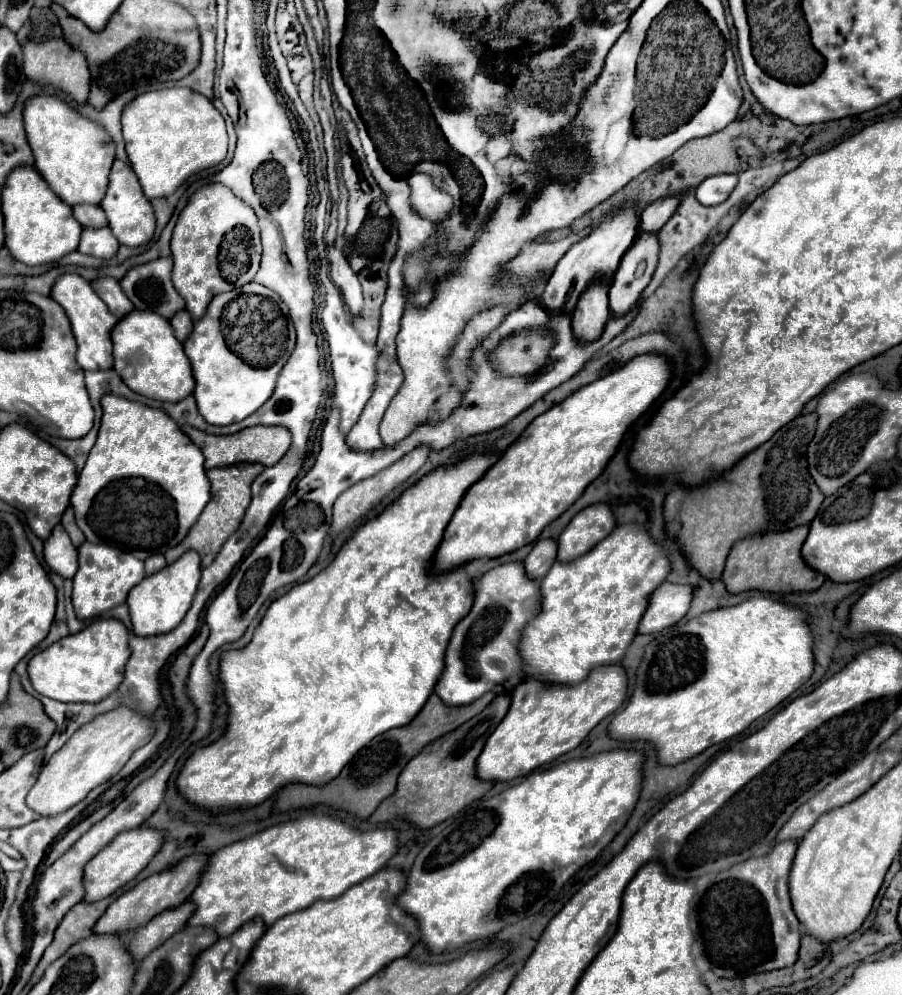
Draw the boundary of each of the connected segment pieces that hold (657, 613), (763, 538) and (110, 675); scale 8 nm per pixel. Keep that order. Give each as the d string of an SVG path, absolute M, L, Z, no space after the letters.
M664 582L654 592L654 598L650 598L650 606L642 616L638 632L652 634L670 628L688 612L690 602L692 602L692 588L688 584Z
M808 524L796 526L792 530L784 532L764 532L754 534L738 540L726 560L726 568L722 574L722 580L726 588L736 594L744 590L762 590L762 592L800 592L800 590L816 590L822 586L826 576L822 572L816 572L810 568L800 548L808 536Z
M100 618L100 620L92 622L90 626L86 626L84 630L80 630L78 634L66 636L66 638L54 642L50 648L34 654L32 660L28 662L28 676L30 676L34 690L42 696L52 698L52 700L58 700L58 702L100 702L108 694L112 694L118 688L118 684L122 682L124 666L126 666L128 658L130 658L130 648L128 648L126 626L116 618Z

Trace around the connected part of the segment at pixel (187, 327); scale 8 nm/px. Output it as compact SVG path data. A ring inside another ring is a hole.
M186 310L178 312L178 314L176 314L176 318L172 318L172 320L170 320L170 324L172 324L174 334L176 334L176 338L178 338L180 342L184 342L184 340L190 336L192 320L190 320L190 314L188 314Z

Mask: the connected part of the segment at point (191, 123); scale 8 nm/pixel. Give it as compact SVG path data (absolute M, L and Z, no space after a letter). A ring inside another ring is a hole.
M164 88L140 94L122 112L126 154L148 200L168 198L192 174L218 166L226 158L228 134L214 104L190 88Z

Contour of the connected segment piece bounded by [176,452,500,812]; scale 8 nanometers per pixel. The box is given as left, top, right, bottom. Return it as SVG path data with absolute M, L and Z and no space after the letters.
M494 452L490 456L488 454L470 454L456 464L440 466L440 468L428 472L424 478L420 478L416 484L412 484L408 490L404 490L376 518L358 526L354 530L354 534L342 544L342 548L338 550L334 560L320 574L316 574L312 580L296 584L290 592L286 592L284 596L274 600L266 608L262 622L254 630L254 638L250 640L250 644L244 650L232 650L232 652L222 654L220 680L224 684L226 702L230 706L228 728L222 734L222 738L218 738L216 742L212 742L206 748L198 748L182 766L182 770L176 778L176 786L190 802L194 802L196 806L220 812L220 810L228 810L228 808L236 808L236 806L256 806L256 804L264 802L266 798L270 798L278 788L282 788L288 782L326 784L332 778L336 778L340 774L340 770L348 764L348 760L362 746L366 746L374 736L378 736L390 728L406 726L422 710L422 706L426 704L426 698L432 694L432 690L434 690L434 686L444 670L444 652L446 652L452 628L464 618L464 614L472 606L472 580L466 574L466 566L456 566L456 568L446 570L446 572L436 572L432 566L432 558L438 550L444 528L448 526L454 510L460 504L462 494L474 482L478 482L484 476L484 472L498 458L500 458L498 452Z

